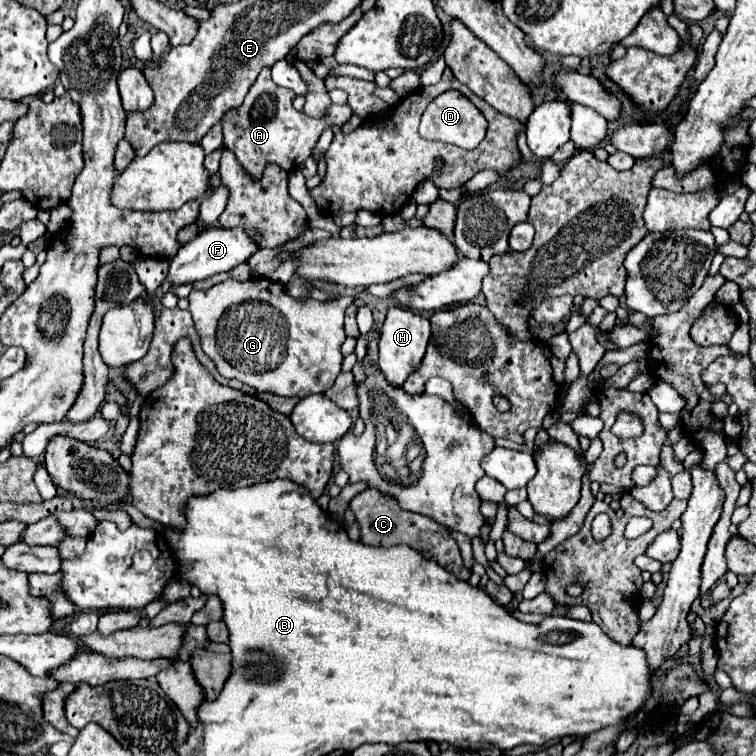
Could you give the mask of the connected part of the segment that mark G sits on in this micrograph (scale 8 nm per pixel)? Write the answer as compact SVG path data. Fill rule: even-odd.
M252 276L250 280L224 280L208 290L194 290L188 296L194 326L202 340L204 354L216 364L218 372L226 378L236 378L258 392L270 392L276 396L310 396L326 392L342 368L340 346L346 340L344 312L352 302L342 296L332 302L318 302L312 298L296 300L286 294L284 286L264 276Z

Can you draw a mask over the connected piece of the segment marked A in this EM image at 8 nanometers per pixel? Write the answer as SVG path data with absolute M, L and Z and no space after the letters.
M264 68L256 82L250 86L244 104L228 112L224 120L224 148L234 152L240 166L252 180L262 180L266 164L278 164L284 170L296 170L310 156L318 136L326 128L342 126L352 110L348 106L330 104L328 112L320 118L310 118L292 106L294 92L290 88L276 86L270 78L270 68Z

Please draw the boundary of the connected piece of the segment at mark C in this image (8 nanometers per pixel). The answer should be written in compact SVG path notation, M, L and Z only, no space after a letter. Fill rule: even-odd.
M366 488L364 492L356 494L350 500L350 510L356 516L356 522L358 522L360 532L362 532L360 540L364 540L364 544L370 544L370 546L376 546L376 548L378 546L388 548L388 546L406 544L410 548L416 548L424 558L438 562L444 570L454 574L458 580L468 580L470 578L472 572L468 568L464 568L460 548L458 548L456 540L450 536L448 528L444 528L442 524L436 524L432 518L400 510L396 500L392 500L390 496L384 496L382 492L374 490L374 488Z

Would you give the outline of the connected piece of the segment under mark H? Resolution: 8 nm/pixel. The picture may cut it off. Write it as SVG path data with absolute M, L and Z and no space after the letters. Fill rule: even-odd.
M394 304L386 312L386 320L380 334L380 370L388 376L390 384L402 386L410 372L420 364L426 344L430 338L430 322L412 308L406 308L402 304Z

